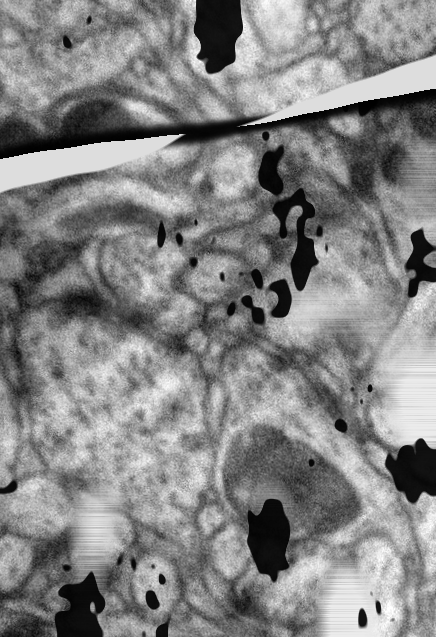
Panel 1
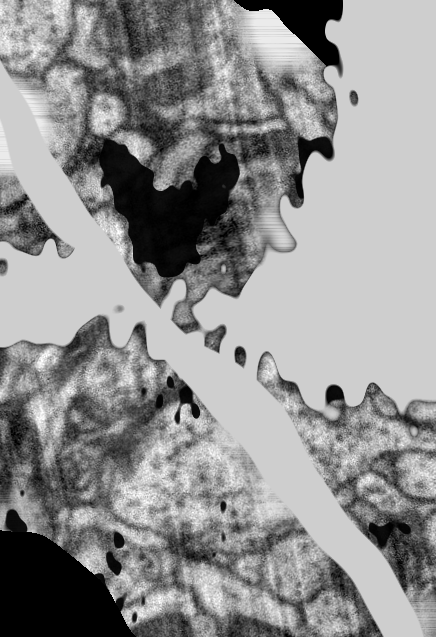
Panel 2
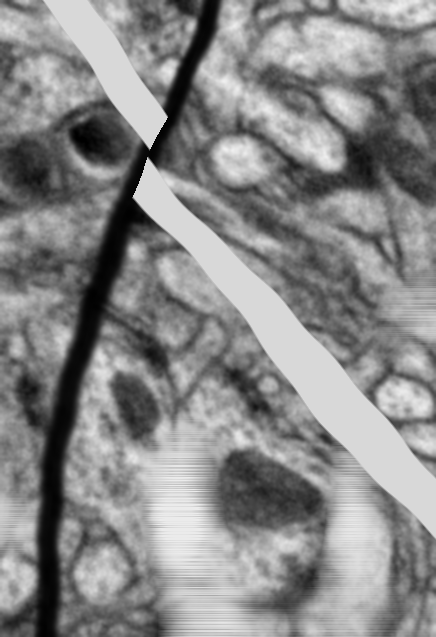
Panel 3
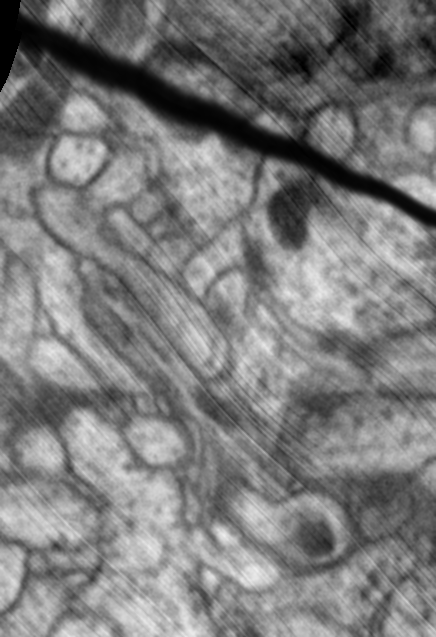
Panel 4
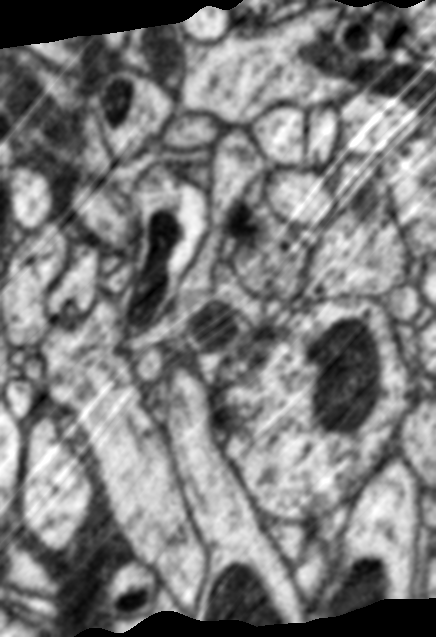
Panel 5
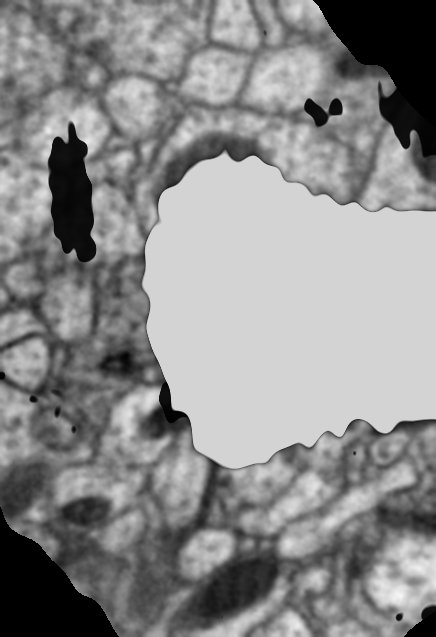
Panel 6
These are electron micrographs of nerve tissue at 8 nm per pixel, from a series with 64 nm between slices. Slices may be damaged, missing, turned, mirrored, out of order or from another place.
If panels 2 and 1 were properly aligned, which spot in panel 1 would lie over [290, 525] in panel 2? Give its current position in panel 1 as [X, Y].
[81, 488]

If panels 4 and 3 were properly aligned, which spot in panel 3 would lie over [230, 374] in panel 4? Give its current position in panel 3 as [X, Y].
[149, 254]

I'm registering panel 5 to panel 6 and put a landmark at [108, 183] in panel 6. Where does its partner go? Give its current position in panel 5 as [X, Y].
[395, 284]

